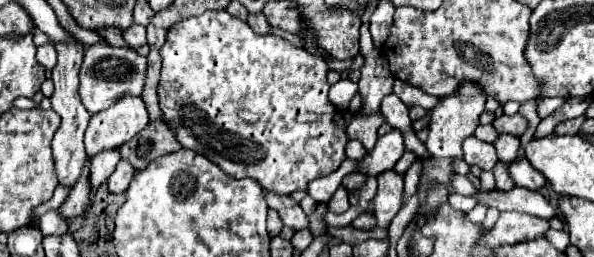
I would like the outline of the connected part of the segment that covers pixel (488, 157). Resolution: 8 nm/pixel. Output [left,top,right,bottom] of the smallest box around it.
[462,137,498,171]

